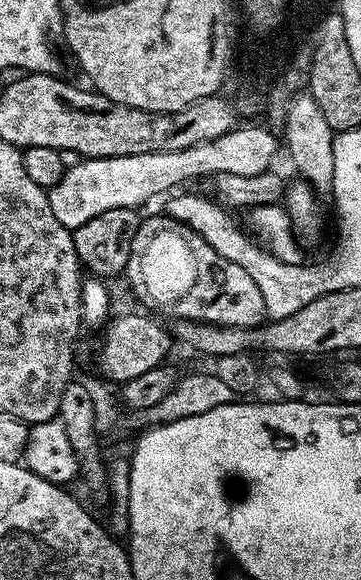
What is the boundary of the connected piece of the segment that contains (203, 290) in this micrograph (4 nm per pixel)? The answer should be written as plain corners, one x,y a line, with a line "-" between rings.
165,214
150,216
141,221
138,233
132,242
132,254
124,273
130,279
130,288
150,308
170,316
171,321
195,320
216,326
256,328
263,323
266,315
264,300
251,276
241,266
222,258
189,226
172,220

